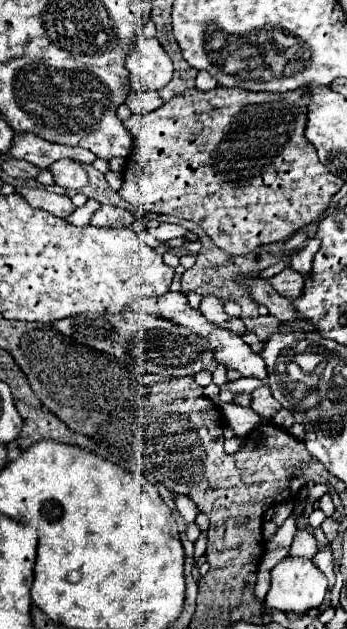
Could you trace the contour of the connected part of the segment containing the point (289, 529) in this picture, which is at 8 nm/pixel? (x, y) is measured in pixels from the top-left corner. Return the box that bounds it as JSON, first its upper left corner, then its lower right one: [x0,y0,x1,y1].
[265,518,297,550]

